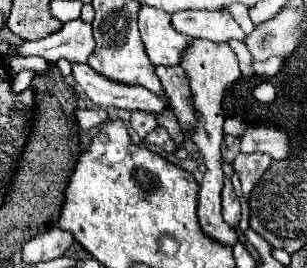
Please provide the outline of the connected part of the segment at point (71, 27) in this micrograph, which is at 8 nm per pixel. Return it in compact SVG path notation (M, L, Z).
M72 19L64 23L58 33L48 35L40 41L24 41L22 45L16 45L16 49L22 55L40 55L52 63L62 57L70 63L86 63L90 53L94 53L92 25L82 19Z

